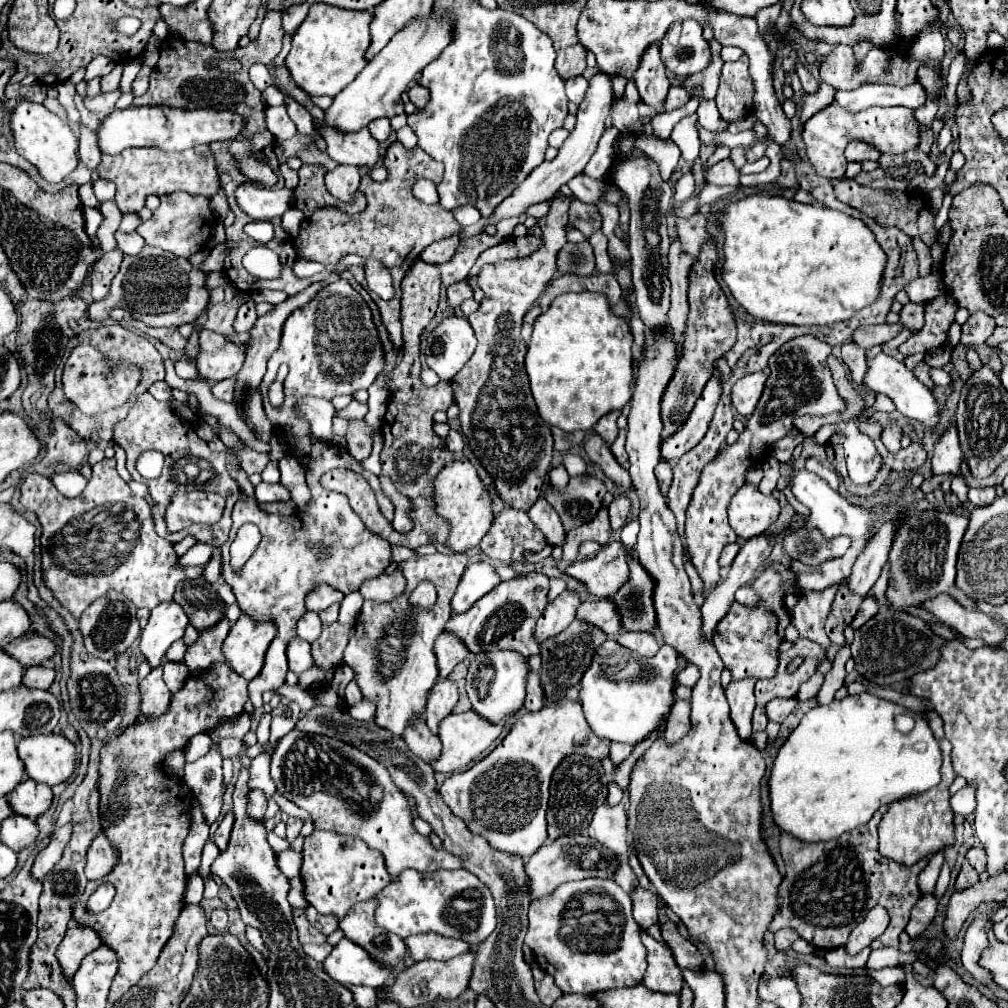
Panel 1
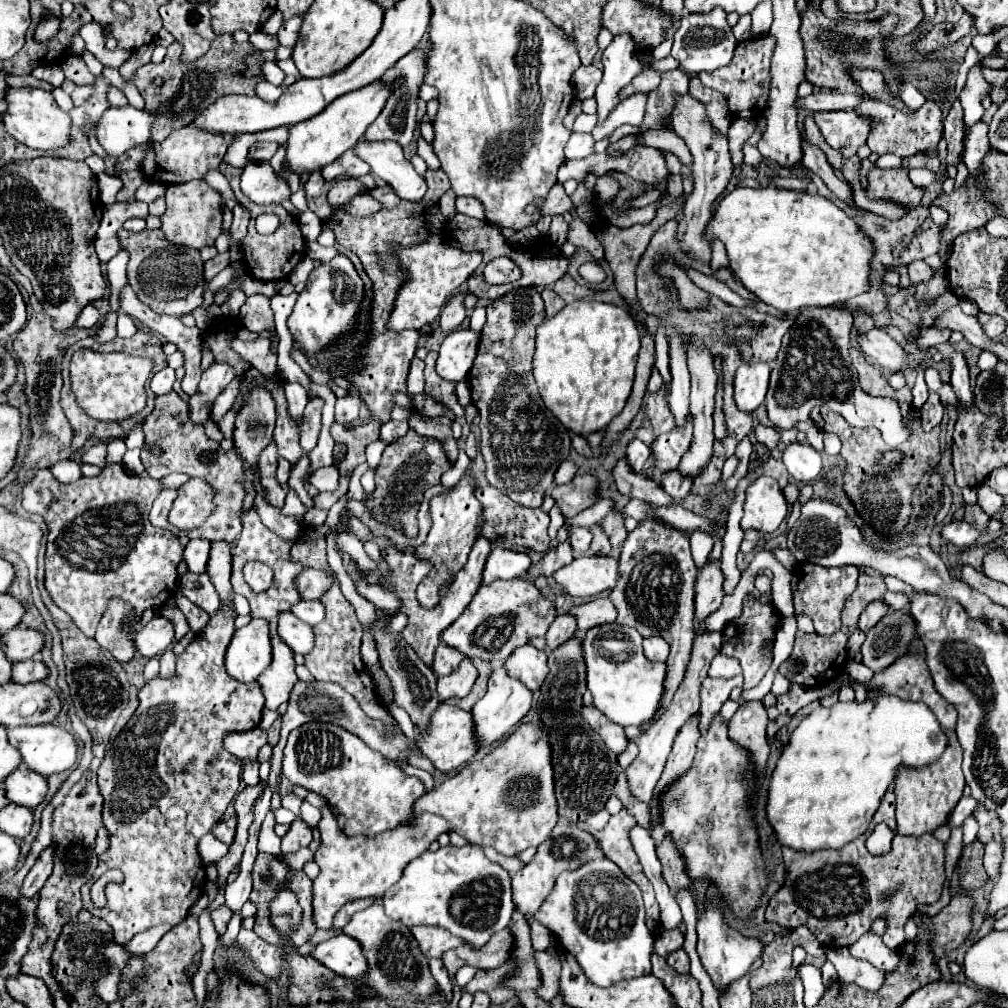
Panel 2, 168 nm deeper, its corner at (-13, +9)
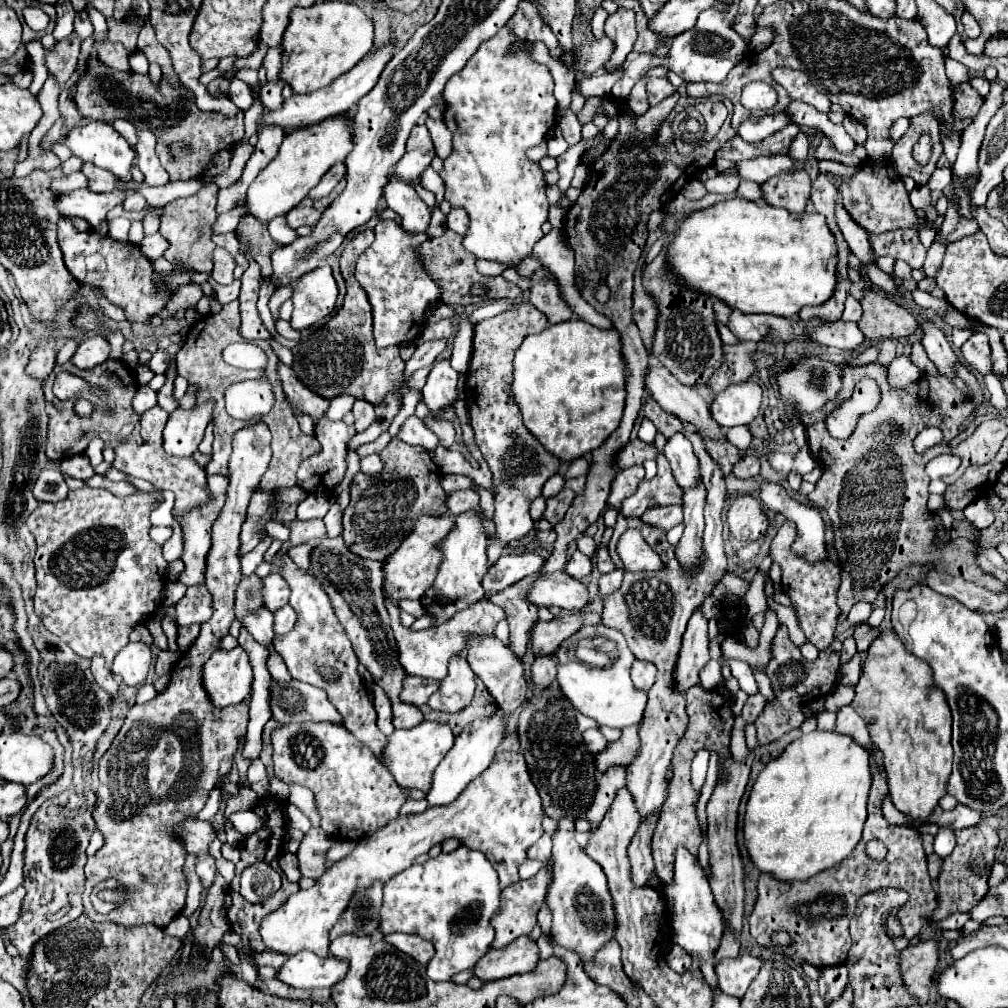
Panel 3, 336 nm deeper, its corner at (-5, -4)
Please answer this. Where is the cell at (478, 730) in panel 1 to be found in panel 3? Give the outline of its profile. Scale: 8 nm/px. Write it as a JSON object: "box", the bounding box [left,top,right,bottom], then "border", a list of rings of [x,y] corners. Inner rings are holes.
{"box":[384,721,454,791],"border":[[[422,721],[414,729],[398,729],[390,735],[388,747],[384,751],[384,755],[388,757],[388,769],[400,787],[428,791],[434,769],[440,765],[446,751],[450,751],[452,743],[454,743],[454,733],[450,731],[450,725],[446,723]]]}

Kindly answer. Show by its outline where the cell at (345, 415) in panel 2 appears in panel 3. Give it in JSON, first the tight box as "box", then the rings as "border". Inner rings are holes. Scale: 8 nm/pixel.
{"box":[298,419,354,493],"border":[[[320,419],[316,423],[316,439],[322,445],[322,451],[304,459],[298,469],[298,485],[304,491],[330,493],[346,471],[346,441],[354,435],[354,427],[344,421]]]}

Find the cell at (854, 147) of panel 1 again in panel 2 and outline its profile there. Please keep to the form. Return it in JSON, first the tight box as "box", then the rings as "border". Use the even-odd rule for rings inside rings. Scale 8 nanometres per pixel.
{"box":[856,102,942,158],"border":[[[862,102],[862,106],[856,108],[858,114],[866,116],[870,120],[870,134],[868,134],[868,146],[874,154],[896,154],[900,158],[910,156],[938,156],[938,142],[942,138],[942,110],[934,102],[926,102],[920,110],[914,114],[892,110],[884,102]]]}

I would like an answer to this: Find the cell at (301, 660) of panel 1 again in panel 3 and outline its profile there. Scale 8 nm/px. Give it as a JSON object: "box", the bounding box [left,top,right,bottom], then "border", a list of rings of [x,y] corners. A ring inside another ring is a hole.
{"box":[244,607,276,647],"border":[[[260,607],[252,615],[244,617],[244,625],[246,625],[246,629],[252,633],[252,637],[260,645],[264,645],[264,647],[274,645],[274,639],[276,639],[276,633],[274,633],[274,615],[266,607]]]}

